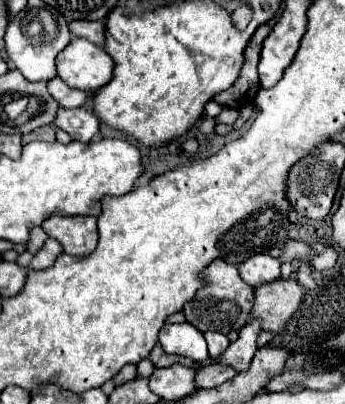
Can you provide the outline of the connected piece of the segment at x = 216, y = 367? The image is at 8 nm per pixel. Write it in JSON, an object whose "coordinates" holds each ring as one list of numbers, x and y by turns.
{"coordinates":[[208,362,196,372,196,386,198,388,216,388,228,380,232,380,238,372,232,366,222,362]]}

